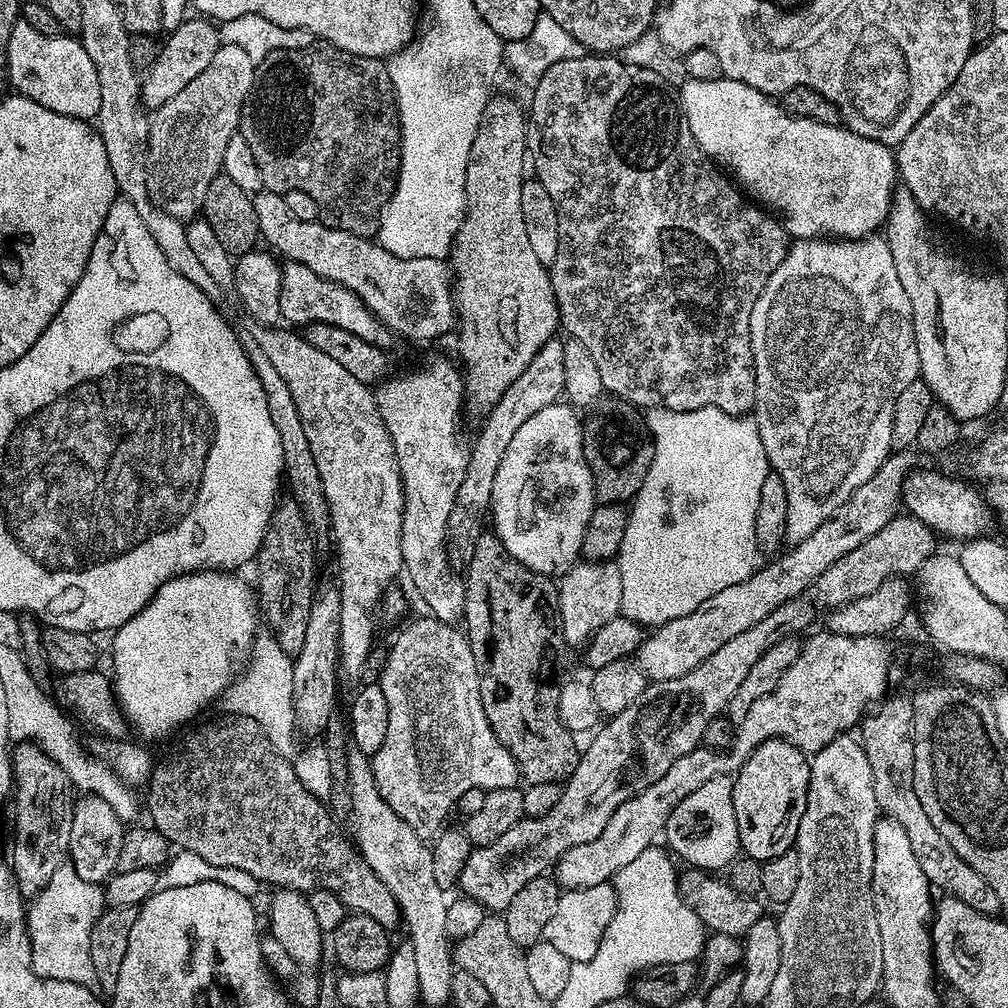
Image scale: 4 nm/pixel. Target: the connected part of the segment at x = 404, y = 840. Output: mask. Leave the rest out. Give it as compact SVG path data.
M357 750L350 751L348 756L348 804L352 807L352 828L356 831L354 844L361 857L378 874L388 890L394 894L400 906L403 927L408 927L407 935L414 942L415 963L418 965L418 986L420 995L425 1004L448 1004L451 993L451 978L454 971L454 952L450 947L450 938L446 934L446 910L450 900L445 890L438 886L434 879L433 857L431 847L410 825L382 798L378 786L374 782L372 765L369 757Z

